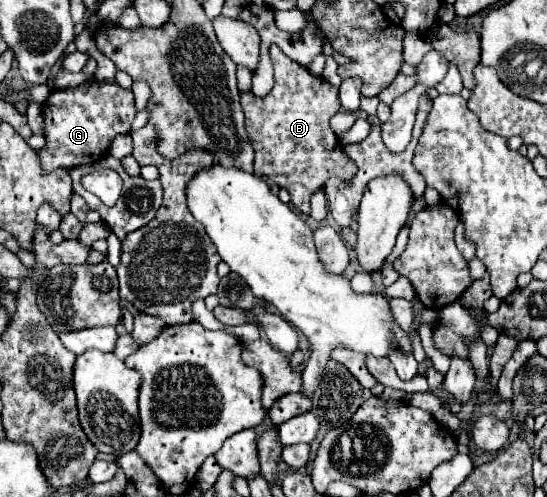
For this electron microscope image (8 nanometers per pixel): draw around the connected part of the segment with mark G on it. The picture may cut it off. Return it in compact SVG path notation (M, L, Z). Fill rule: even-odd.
M93 81L73 89L53 91L43 105L47 147L41 151L41 157L47 167L45 171L53 171L57 167L73 169L101 159L115 135L129 133L135 113L133 93L115 83Z

